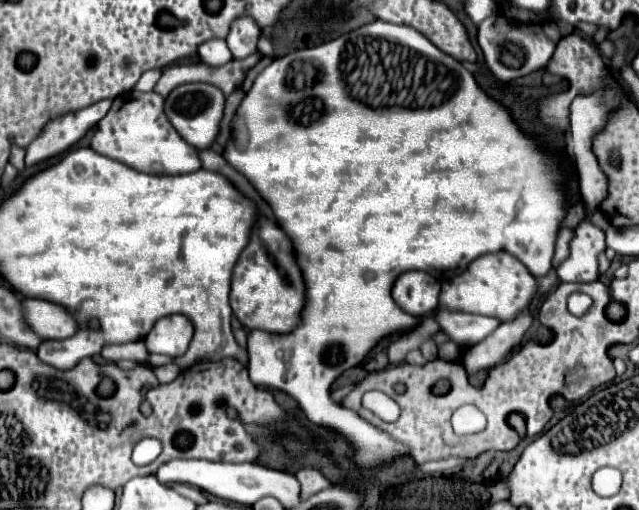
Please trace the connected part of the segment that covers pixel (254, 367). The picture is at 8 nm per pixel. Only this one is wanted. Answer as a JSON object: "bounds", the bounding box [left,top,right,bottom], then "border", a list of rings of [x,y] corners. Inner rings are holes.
{"bounds":[222,20,566,476],"border":[[[374,20],[374,22],[370,22],[370,24],[366,24],[366,26],[362,26],[360,30],[354,30],[354,32],[350,32],[350,34],[344,34],[344,36],[340,36],[340,38],[336,38],[336,40],[330,40],[330,42],[324,42],[324,44],[320,44],[320,46],[316,46],[316,48],[306,48],[306,50],[298,50],[298,52],[292,52],[292,54],[286,54],[286,56],[282,56],[282,58],[274,58],[274,62],[270,64],[270,66],[266,66],[260,74],[258,74],[258,78],[254,80],[254,86],[248,90],[248,94],[244,96],[244,100],[240,102],[240,106],[238,106],[238,110],[236,110],[236,114],[234,114],[234,118],[232,118],[232,122],[230,122],[230,130],[232,130],[232,136],[230,136],[230,140],[228,140],[228,144],[226,144],[226,148],[224,148],[224,152],[222,152],[222,156],[224,156],[224,160],[236,170],[236,172],[240,172],[242,176],[246,176],[246,180],[256,188],[256,192],[262,196],[262,200],[272,208],[272,214],[276,216],[276,220],[278,220],[278,226],[288,234],[288,238],[290,238],[290,242],[294,244],[294,256],[296,256],[296,264],[298,264],[298,268],[300,268],[300,272],[302,272],[302,278],[304,278],[304,286],[306,286],[306,292],[304,292],[304,300],[306,300],[306,304],[304,304],[304,308],[302,308],[302,312],[300,312],[300,324],[292,330],[292,332],[288,332],[288,334],[272,334],[272,332],[264,332],[264,330],[252,330],[250,334],[248,334],[248,356],[250,356],[250,364],[248,364],[248,374],[250,374],[250,380],[256,384],[256,386],[268,386],[268,388],[276,388],[276,390],[282,390],[282,392],[286,392],[288,396],[292,396],[298,404],[300,404],[300,408],[304,410],[304,414],[308,416],[308,420],[310,422],[314,422],[314,424],[320,424],[320,426],[328,426],[328,428],[334,428],[334,430],[338,430],[340,434],[344,434],[354,446],[356,446],[356,462],[358,462],[358,466],[360,466],[360,470],[362,470],[362,474],[364,476],[368,476],[370,474],[370,470],[374,468],[374,466],[378,466],[378,464],[384,464],[384,462],[390,462],[392,458],[396,458],[396,456],[406,456],[408,454],[408,448],[406,446],[402,446],[400,442],[396,442],[396,440],[392,440],[390,436],[376,436],[376,428],[372,428],[366,420],[362,420],[356,412],[352,412],[352,410],[348,410],[348,408],[342,408],[338,402],[334,402],[332,398],[330,398],[330,386],[332,386],[332,382],[344,372],[344,370],[348,370],[348,368],[352,368],[352,366],[358,366],[362,360],[364,360],[364,356],[370,352],[370,348],[380,340],[380,338],[384,338],[384,336],[388,336],[388,334],[392,334],[392,332],[408,332],[410,328],[414,328],[416,324],[418,324],[418,318],[416,316],[410,316],[410,314],[406,314],[406,312],[402,312],[400,308],[394,308],[394,300],[392,300],[392,296],[390,296],[390,290],[392,290],[392,284],[394,284],[394,278],[398,278],[402,272],[406,272],[406,270],[424,270],[424,272],[428,272],[428,274],[438,274],[438,276],[442,276],[442,274],[446,274],[446,272],[454,272],[454,274],[460,274],[460,272],[464,272],[466,268],[468,268],[468,264],[472,262],[472,260],[476,260],[478,256],[484,256],[484,254],[494,254],[494,252],[500,252],[500,250],[506,250],[506,252],[510,252],[512,256],[516,256],[534,276],[544,276],[550,268],[552,268],[552,256],[554,256],[554,244],[556,244],[556,236],[558,236],[558,228],[560,228],[560,222],[562,222],[562,218],[564,218],[564,214],[566,214],[566,208],[564,208],[564,192],[562,192],[562,188],[560,188],[560,184],[562,184],[562,180],[564,180],[564,176],[562,176],[562,172],[558,170],[558,160],[554,158],[554,156],[550,156],[550,154],[536,154],[536,150],[534,150],[534,142],[532,140],[524,140],[524,136],[522,136],[522,132],[518,130],[518,126],[514,124],[514,120],[512,120],[512,116],[506,112],[506,108],[504,106],[500,106],[498,102],[494,102],[478,84],[476,84],[476,80],[474,80],[474,76],[460,64],[460,62],[456,62],[452,56],[448,56],[448,54],[444,54],[444,52],[440,52],[430,40],[426,40],[418,30],[414,30],[414,28],[410,28],[410,26],[398,26],[398,24],[390,24],[390,22],[382,22],[382,20]],[[360,32],[370,32],[372,34],[372,40],[378,40],[378,38],[384,38],[388,44],[390,44],[390,50],[392,50],[392,66],[398,66],[398,70],[392,70],[392,72],[400,72],[400,76],[402,76],[402,72],[406,72],[406,74],[410,74],[412,78],[422,78],[422,80],[418,80],[418,86],[422,86],[424,88],[424,92],[428,92],[428,96],[426,96],[426,104],[422,106],[422,108],[400,108],[400,106],[392,106],[392,108],[370,108],[370,106],[366,106],[366,104],[362,104],[360,100],[356,100],[356,98],[352,98],[348,92],[346,92],[346,80],[344,80],[344,72],[342,72],[342,68],[340,68],[340,64],[342,64],[342,52],[344,52],[344,48],[346,48],[346,44],[354,38],[354,36],[358,36]],[[308,64],[312,66],[312,68],[316,68],[316,72],[320,72],[320,80],[318,82],[314,82],[314,74],[312,74],[312,68],[308,68]]]}

